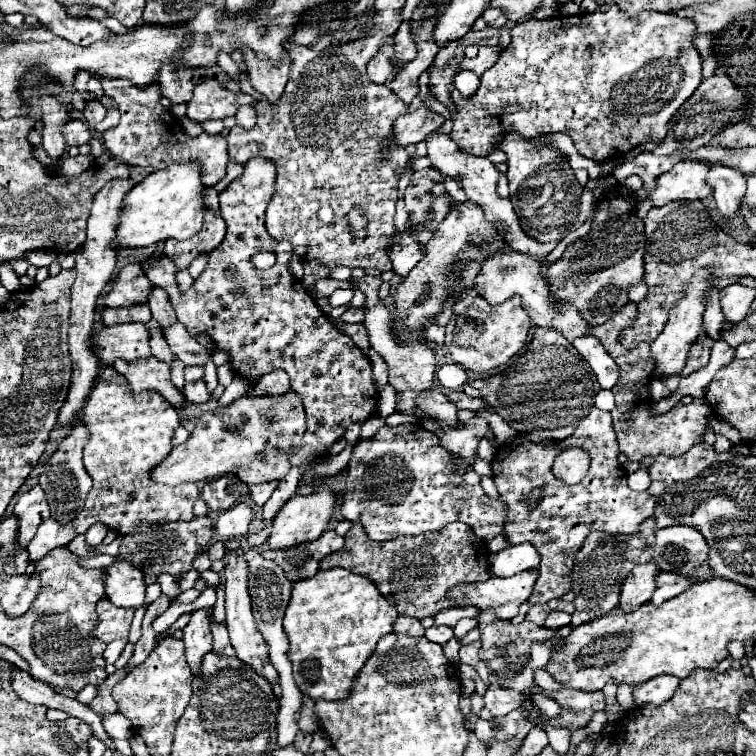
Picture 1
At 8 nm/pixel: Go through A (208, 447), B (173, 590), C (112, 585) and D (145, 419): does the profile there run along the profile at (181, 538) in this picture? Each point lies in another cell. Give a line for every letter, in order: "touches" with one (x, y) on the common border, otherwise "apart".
A: apart
B: touches (169, 574)
C: touches (134, 566)
D: touches (156, 522)

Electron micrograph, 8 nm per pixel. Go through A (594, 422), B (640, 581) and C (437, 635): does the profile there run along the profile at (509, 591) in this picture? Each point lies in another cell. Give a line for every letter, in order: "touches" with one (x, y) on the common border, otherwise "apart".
A: touches (534, 585)
B: apart
C: apart

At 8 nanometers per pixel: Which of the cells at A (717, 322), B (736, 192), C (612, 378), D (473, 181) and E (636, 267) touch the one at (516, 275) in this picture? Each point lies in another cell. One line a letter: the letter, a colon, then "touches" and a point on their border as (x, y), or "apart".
A: apart
B: apart
C: touches (579, 336)
D: touches (524, 254)
E: touches (566, 301)

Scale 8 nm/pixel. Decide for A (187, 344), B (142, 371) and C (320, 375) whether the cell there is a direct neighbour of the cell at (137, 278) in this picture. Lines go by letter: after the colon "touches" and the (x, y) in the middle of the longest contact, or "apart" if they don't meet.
A: apart
B: apart
C: touches (145, 275)

